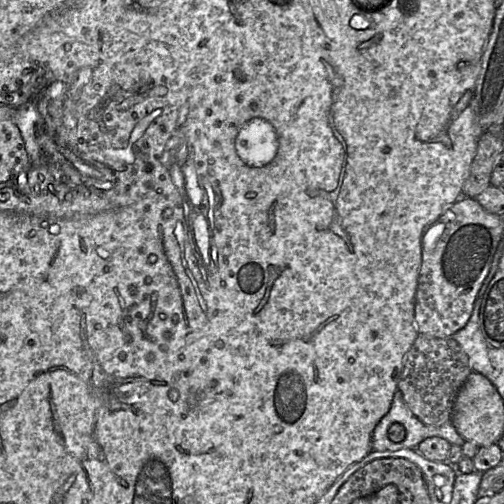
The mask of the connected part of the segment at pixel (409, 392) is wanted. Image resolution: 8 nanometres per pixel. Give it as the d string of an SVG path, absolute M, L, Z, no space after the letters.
M418 334L405 356L403 371L398 382L398 390L402 392L409 410L422 423L429 426L441 426L451 421L456 396L471 372L472 369L466 353L452 337L437 338Z

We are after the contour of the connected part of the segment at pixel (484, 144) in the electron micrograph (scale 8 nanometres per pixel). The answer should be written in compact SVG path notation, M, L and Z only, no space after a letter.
M485 131L478 141L469 177L462 188L464 197L475 199L477 195L491 185L491 173L496 159L502 151L501 142L491 132Z

